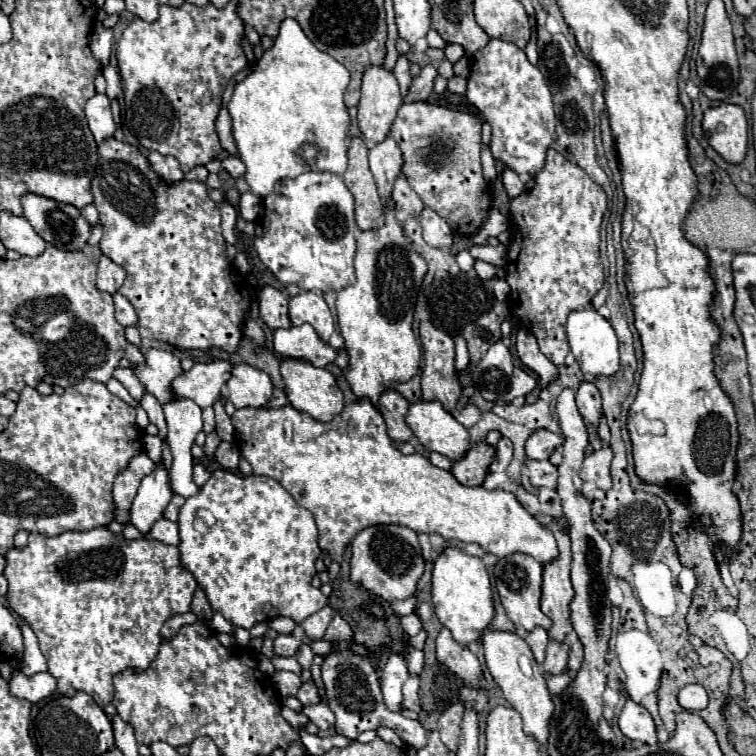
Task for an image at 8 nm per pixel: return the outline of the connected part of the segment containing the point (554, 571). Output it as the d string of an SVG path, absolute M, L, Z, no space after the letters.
M557 520L545 524L553 530L557 538L559 556L543 566L543 596L541 596L541 610L553 620L549 630L549 638L557 642L565 642L567 634L573 630L571 626L571 610L569 604L575 596L569 572L571 572L571 540L563 534L563 528Z

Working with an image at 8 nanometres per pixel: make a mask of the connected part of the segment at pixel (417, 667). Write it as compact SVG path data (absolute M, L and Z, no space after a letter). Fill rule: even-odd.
M407 642L404 644L404 650L407 652L409 672L411 674L419 674L423 670L423 664L425 664L423 650L411 648Z

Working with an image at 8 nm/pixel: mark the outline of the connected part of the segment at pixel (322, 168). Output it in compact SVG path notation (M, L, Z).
M283 20L279 34L273 46L257 62L253 74L241 80L229 100L229 114L233 118L233 138L237 144L237 156L245 164L245 182L249 190L267 198L273 192L273 186L281 178L297 178L303 172L331 172L343 174L347 168L347 130L349 130L349 112L343 102L345 88L349 84L349 70L339 64L329 54L317 50L311 40L305 36L297 20Z

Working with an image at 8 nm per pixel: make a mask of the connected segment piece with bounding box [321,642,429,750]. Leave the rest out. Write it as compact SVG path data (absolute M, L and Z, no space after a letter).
M335 642L337 652L325 656L325 662L321 666L321 676L323 676L325 692L327 692L327 704L337 718L337 722L335 722L337 734L357 740L357 736L365 730L377 730L379 726L387 726L387 728L393 728L415 750L423 748L427 744L429 732L421 726L419 720L409 720L409 718L399 716L385 708L381 690L379 690L379 676L377 676L375 668L371 666L371 662L367 658L355 656L349 650L349 644L351 642Z

